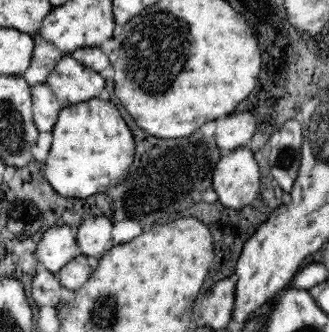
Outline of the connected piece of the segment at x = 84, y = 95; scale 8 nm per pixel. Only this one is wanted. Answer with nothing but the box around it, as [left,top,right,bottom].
[46,54,104,106]

